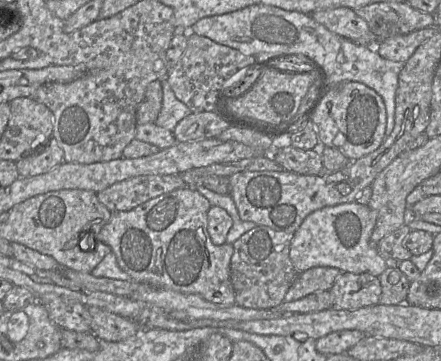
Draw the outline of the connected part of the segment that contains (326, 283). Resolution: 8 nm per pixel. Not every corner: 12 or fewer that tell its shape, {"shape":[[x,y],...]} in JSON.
{"shape":[[331,267],[298,273],[283,301],[330,291],[341,273]]}

